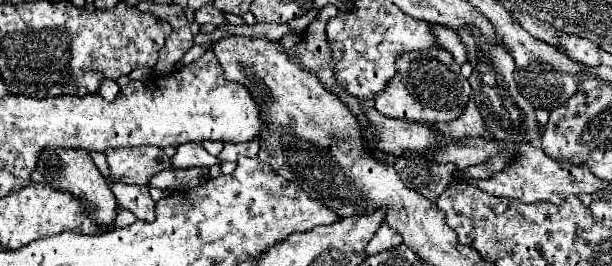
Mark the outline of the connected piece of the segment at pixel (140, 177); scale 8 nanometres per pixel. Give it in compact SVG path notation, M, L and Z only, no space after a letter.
M156 146L106 150L106 160L114 180L126 184L148 184L148 180L170 168L170 156Z

